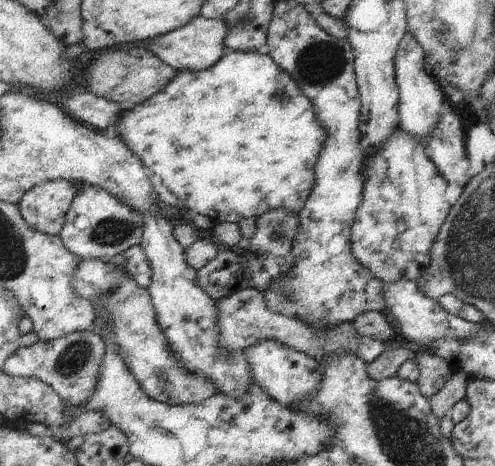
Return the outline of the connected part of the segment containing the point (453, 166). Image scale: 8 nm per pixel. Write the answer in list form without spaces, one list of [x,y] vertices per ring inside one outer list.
[[[450,110],[443,112],[443,118],[439,118],[437,128],[433,128],[428,151],[447,183],[465,187],[471,179],[467,174],[471,162],[467,153],[467,136],[461,126],[463,124],[457,114]]]

